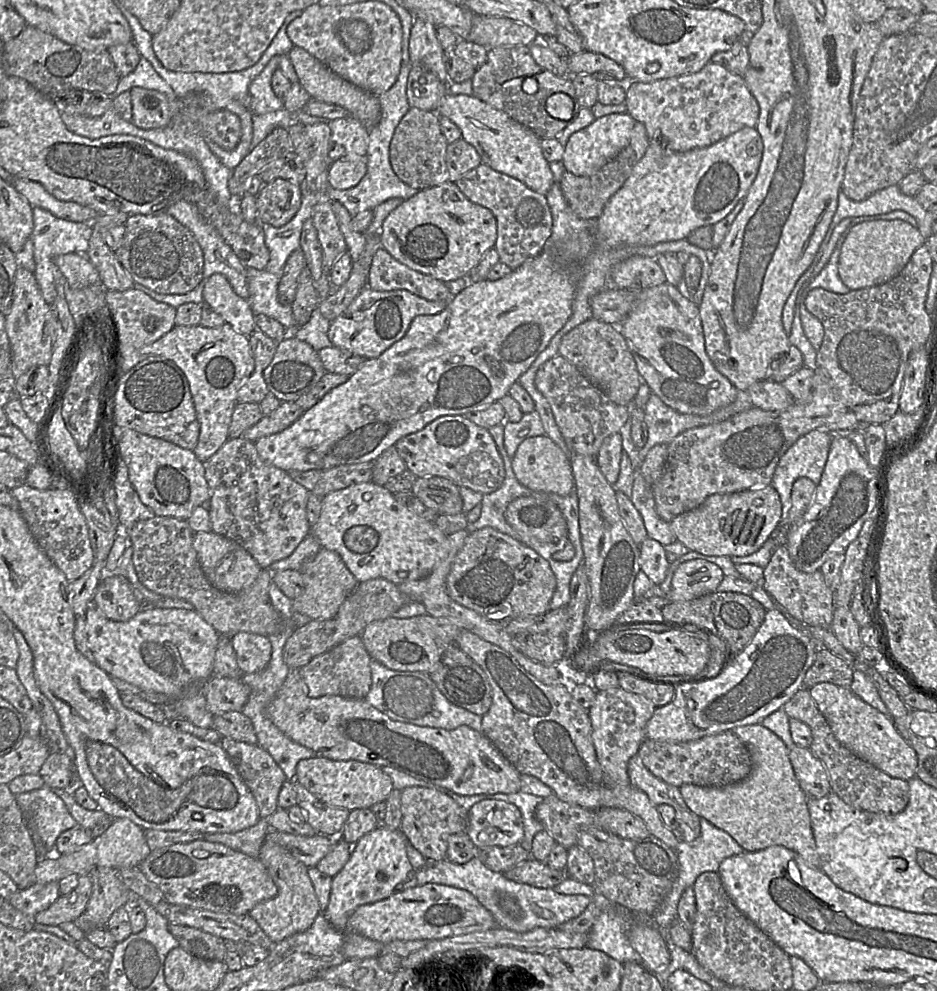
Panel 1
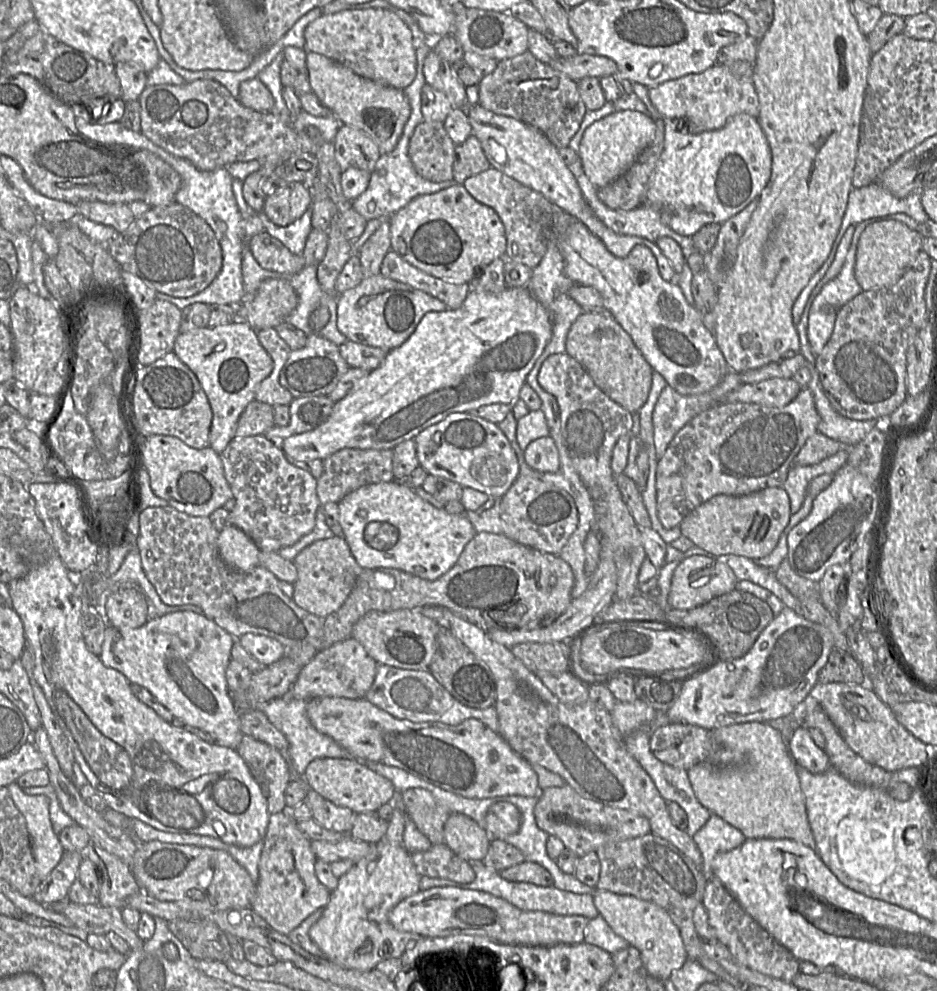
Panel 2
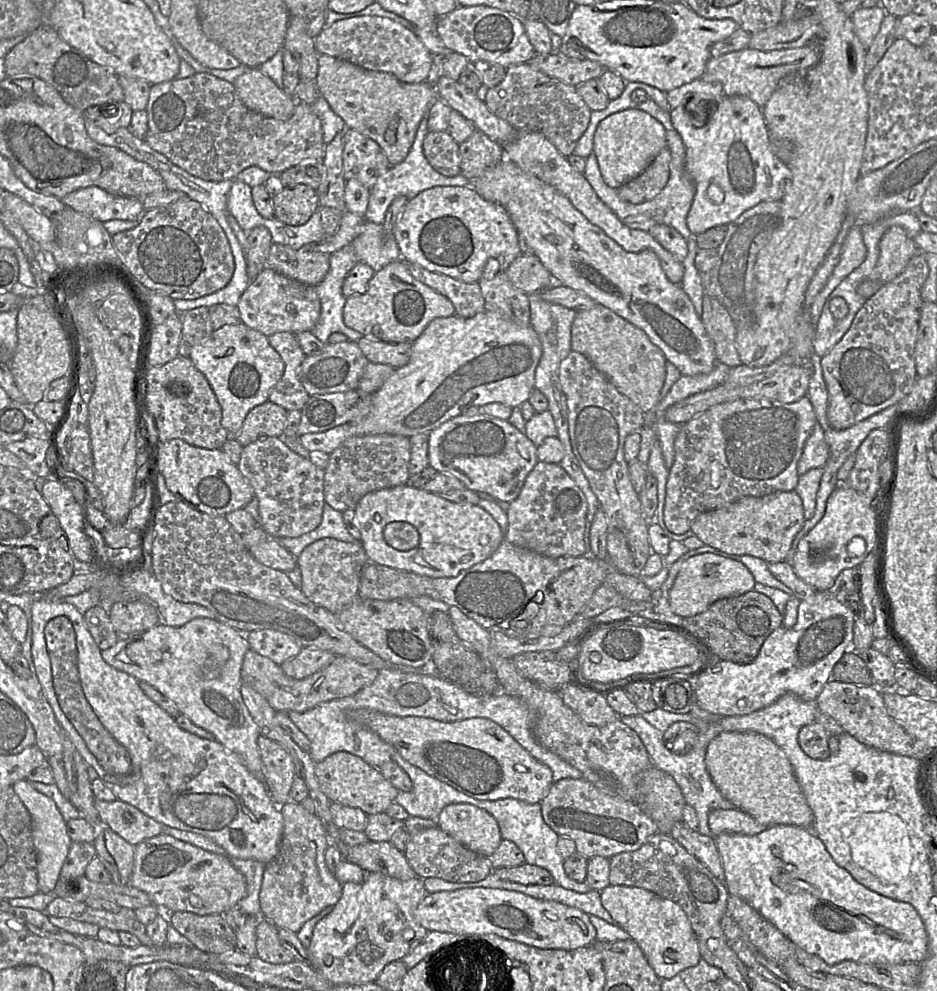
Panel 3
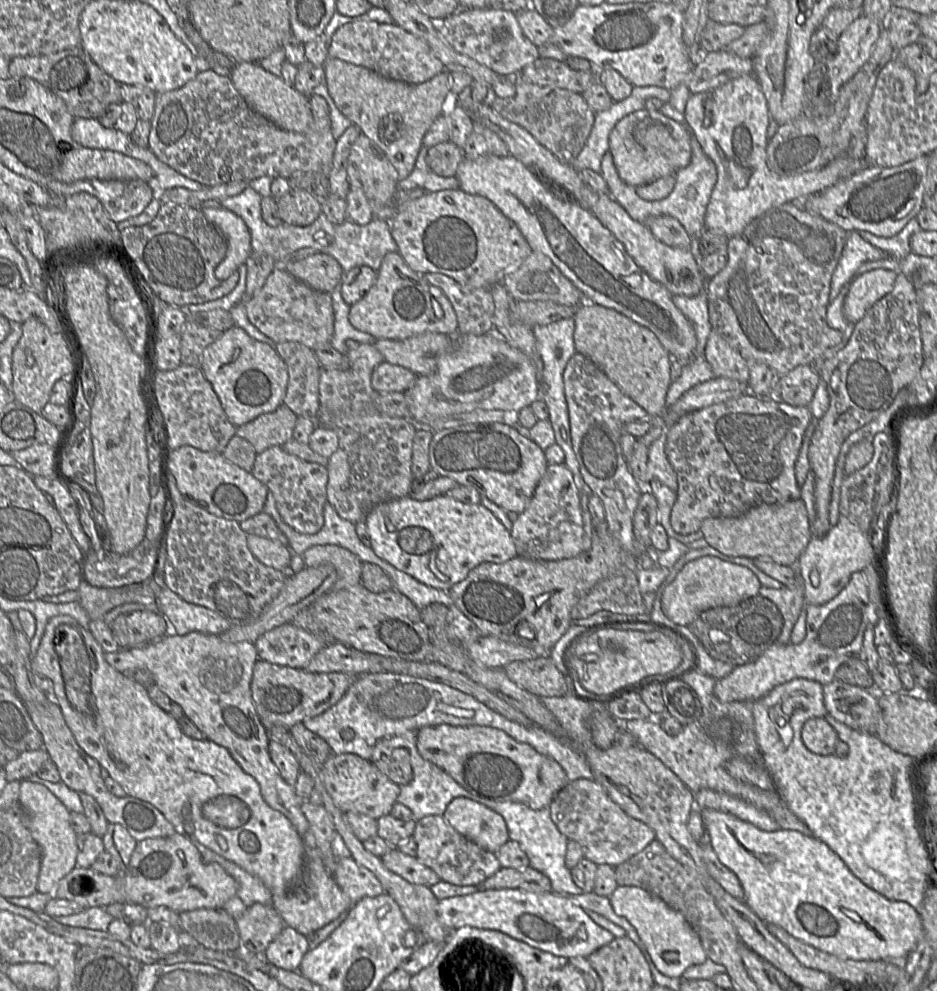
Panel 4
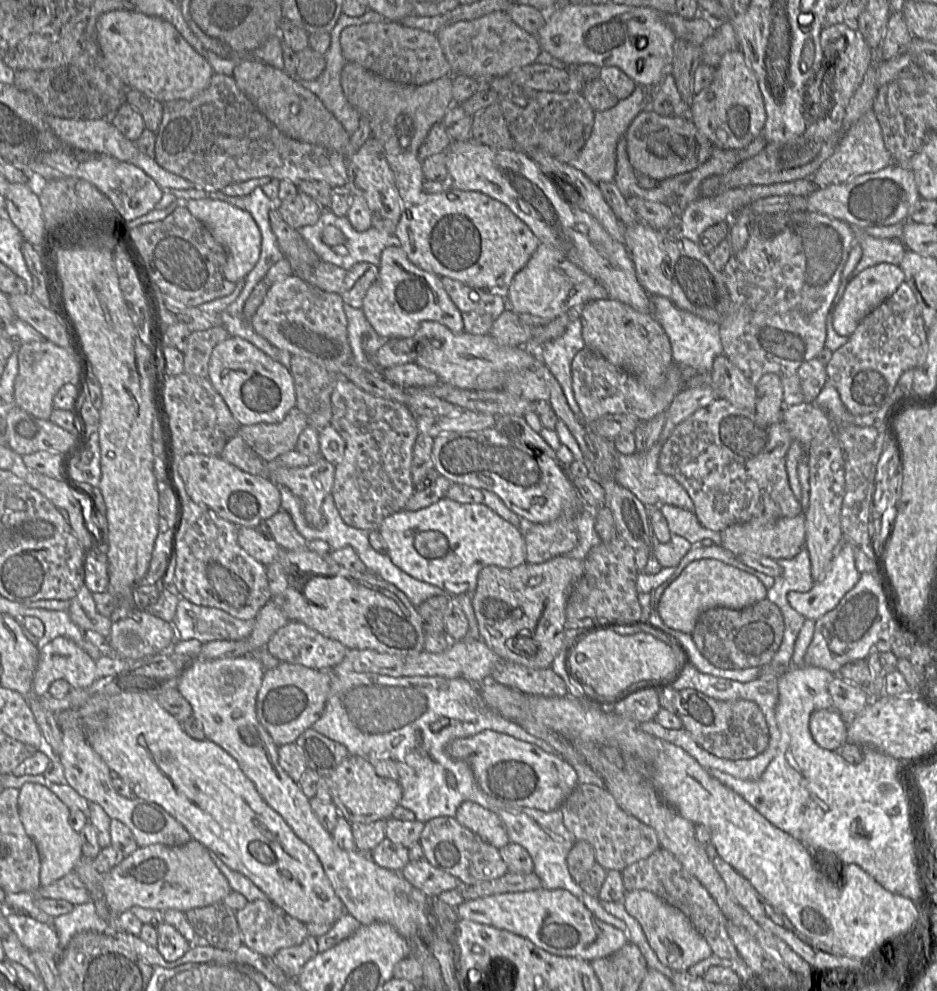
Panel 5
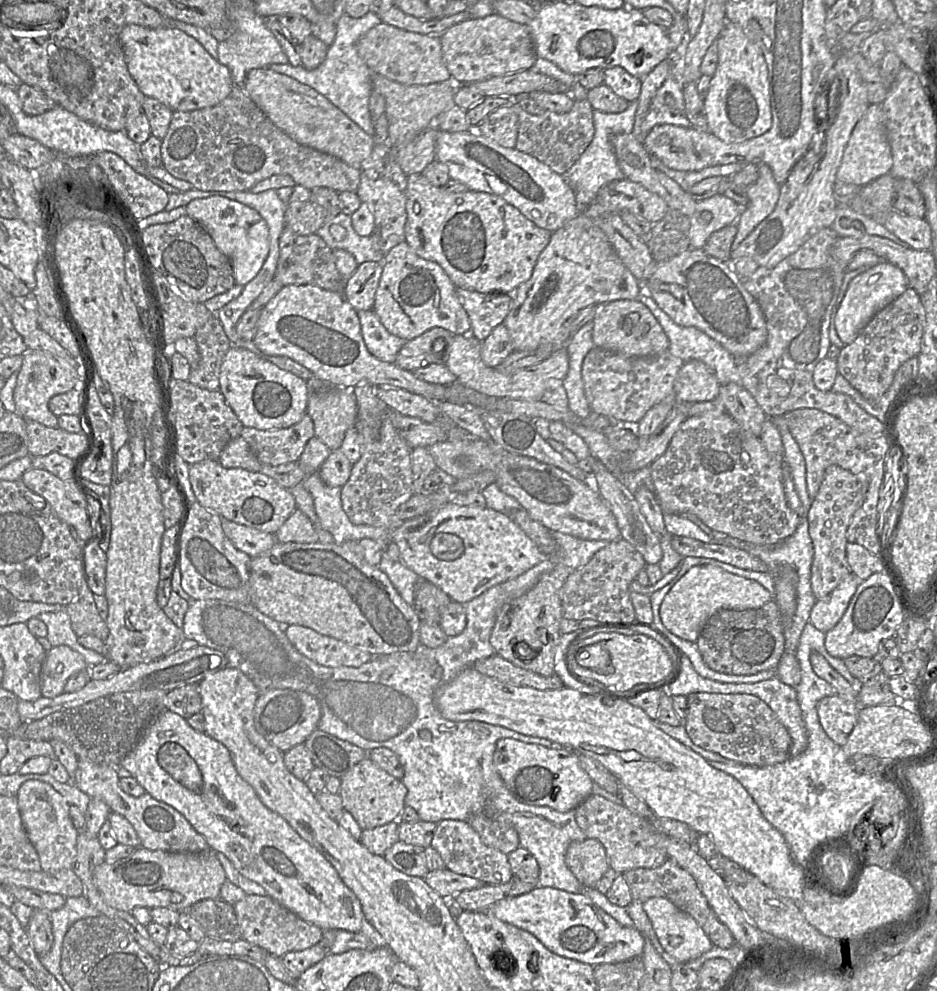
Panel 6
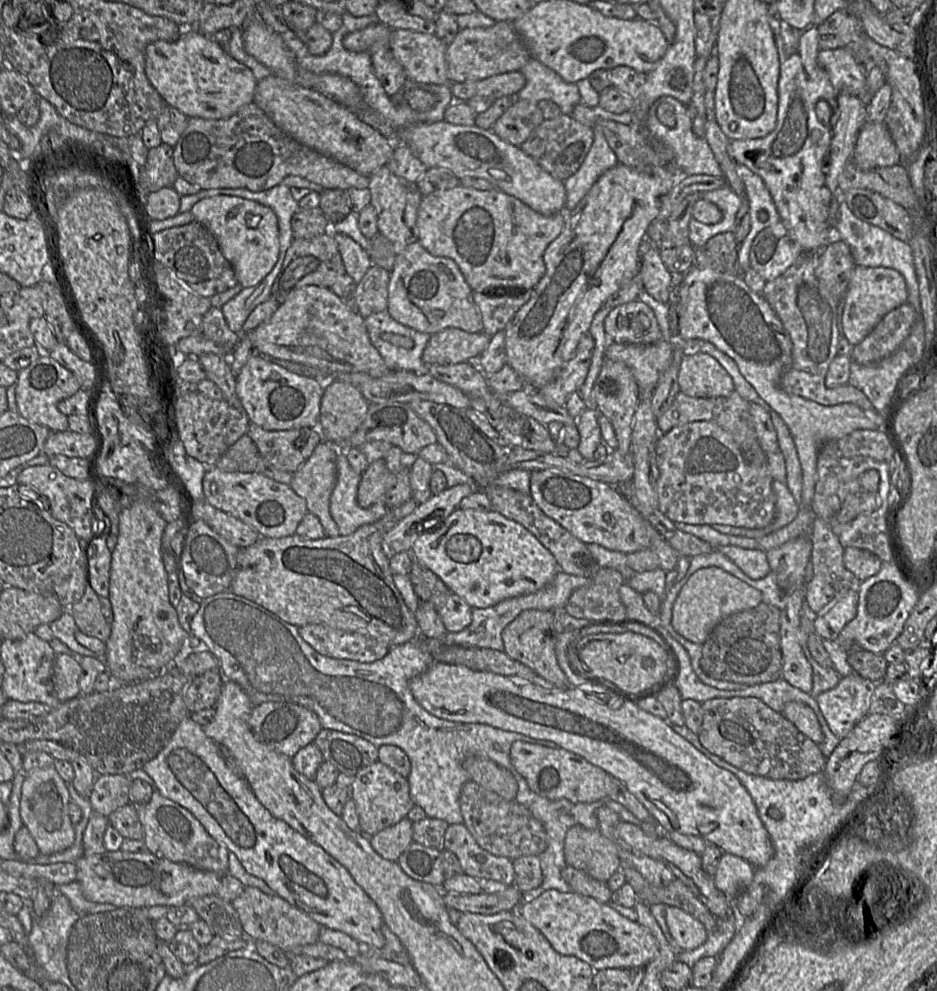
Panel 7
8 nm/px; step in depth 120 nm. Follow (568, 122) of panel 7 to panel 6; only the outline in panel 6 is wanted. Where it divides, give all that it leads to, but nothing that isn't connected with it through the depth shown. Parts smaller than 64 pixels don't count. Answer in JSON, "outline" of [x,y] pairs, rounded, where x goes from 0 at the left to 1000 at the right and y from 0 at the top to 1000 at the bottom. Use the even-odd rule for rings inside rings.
{"outline":[[[626,100],[614,101],[608,112],[593,114],[582,111],[578,115],[565,115],[553,107],[553,136],[550,150],[565,155],[602,178],[631,144],[634,137],[633,112]]]}

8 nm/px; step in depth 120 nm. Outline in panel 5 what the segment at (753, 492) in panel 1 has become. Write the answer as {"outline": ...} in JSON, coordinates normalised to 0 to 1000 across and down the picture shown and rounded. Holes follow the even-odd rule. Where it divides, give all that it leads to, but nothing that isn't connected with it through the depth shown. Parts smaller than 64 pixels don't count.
{"outline":[[[857,519],[828,526],[799,526],[779,530],[768,537],[768,550],[783,560],[805,558],[826,565],[843,564],[859,551],[860,535]]]}

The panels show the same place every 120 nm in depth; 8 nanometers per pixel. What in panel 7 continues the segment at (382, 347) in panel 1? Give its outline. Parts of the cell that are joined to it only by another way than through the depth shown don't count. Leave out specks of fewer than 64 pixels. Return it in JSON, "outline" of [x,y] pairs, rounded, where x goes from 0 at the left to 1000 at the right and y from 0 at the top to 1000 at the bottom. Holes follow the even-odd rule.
{"outline":[[[443,244],[424,258],[416,273],[413,315],[427,327],[459,338],[476,331],[511,336],[515,334],[515,324],[504,297],[505,293],[482,261],[462,258]]]}

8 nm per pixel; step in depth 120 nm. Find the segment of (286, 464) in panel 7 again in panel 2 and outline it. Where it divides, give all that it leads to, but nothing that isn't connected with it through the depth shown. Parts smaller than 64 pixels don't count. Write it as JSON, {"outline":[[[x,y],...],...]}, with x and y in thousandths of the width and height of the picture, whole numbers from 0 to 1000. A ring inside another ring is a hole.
{"outline":[[[270,404],[261,411],[254,423],[251,441],[281,439],[293,429],[291,410]]]}

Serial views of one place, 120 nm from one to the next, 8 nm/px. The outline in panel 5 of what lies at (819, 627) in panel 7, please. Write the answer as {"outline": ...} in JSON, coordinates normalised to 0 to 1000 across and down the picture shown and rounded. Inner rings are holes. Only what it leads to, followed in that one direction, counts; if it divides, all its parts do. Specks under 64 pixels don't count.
{"outline":[[[899,546],[894,560],[878,586],[869,587],[862,597],[844,596],[840,600],[842,609],[860,625],[871,627],[890,615],[900,601],[917,586],[909,548]]]}

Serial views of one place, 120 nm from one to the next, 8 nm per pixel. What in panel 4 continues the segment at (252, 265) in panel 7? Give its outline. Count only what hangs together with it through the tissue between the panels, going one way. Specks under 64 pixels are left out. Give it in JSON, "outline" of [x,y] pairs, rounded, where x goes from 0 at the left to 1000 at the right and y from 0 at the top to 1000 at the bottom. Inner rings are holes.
{"outline":[[[239,209],[216,210],[216,214],[241,242],[241,259],[229,272],[232,282],[241,283],[269,254],[267,233],[257,219]]]}

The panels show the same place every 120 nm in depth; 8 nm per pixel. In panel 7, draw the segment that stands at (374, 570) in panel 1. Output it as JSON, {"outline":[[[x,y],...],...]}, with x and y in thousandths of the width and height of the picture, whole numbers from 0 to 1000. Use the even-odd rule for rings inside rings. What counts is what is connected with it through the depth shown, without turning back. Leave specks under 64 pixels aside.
{"outline":[[[505,514],[485,515],[476,524],[462,529],[462,525],[451,531],[461,536],[449,538],[438,557],[442,564],[464,578],[480,596],[492,602],[504,614],[521,614],[537,605],[567,599],[580,594],[597,576],[593,564],[575,545],[556,529],[527,516]]]}

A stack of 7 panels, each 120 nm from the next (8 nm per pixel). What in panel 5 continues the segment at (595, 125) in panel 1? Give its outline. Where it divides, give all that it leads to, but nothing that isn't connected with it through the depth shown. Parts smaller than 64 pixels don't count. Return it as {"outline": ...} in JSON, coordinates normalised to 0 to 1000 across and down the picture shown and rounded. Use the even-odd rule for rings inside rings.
{"outline":[[[695,110],[684,112],[676,120],[666,139],[672,165],[680,177],[691,177],[700,183],[737,174],[753,163],[762,151],[735,118],[710,118]]]}

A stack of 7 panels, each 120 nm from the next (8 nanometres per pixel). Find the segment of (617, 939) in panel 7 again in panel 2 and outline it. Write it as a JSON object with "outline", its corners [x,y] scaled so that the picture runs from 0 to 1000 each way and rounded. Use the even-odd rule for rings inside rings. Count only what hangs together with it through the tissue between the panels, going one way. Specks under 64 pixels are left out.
{"outline":[[[469,894],[448,898],[429,908],[416,919],[415,929],[427,939],[451,946],[499,942],[539,953],[587,955],[621,951],[629,927],[620,923],[556,918],[539,907],[520,900]]]}

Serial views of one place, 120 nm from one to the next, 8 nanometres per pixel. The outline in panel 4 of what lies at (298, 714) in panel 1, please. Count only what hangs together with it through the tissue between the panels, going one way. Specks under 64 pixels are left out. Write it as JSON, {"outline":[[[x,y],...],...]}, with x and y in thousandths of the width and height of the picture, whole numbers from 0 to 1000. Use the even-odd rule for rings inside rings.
{"outline":[[[455,733],[445,742],[445,756],[456,768],[479,781],[499,799],[528,809],[552,809],[569,817],[585,814],[592,802],[607,789],[602,776],[589,765],[575,761],[562,750],[556,750],[538,738],[521,733]]]}

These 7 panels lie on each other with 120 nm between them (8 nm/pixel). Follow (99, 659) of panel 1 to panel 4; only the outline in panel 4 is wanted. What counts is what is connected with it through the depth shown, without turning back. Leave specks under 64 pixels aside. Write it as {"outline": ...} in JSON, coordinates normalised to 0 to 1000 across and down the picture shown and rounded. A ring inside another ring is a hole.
{"outline":[[[206,637],[197,641],[175,641],[150,653],[111,658],[111,664],[126,678],[143,675],[160,677],[165,691],[194,714],[196,723],[204,727],[222,747],[241,755],[259,778],[275,789],[283,809],[289,815],[303,821],[321,845],[329,840],[330,829],[321,817],[323,807],[317,803],[314,794],[301,785],[298,776],[289,767],[286,757],[288,746],[270,709],[268,685],[271,670],[276,665],[270,649],[241,648],[234,641]]]}

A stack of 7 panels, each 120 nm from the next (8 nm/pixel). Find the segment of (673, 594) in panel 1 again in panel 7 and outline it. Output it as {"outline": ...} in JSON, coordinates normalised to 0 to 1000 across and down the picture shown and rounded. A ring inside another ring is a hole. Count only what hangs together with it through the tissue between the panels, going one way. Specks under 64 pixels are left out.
{"outline":[[[757,571],[741,577],[727,593],[717,614],[717,632],[733,646],[750,650],[775,623],[807,613],[813,598],[771,573]]]}

